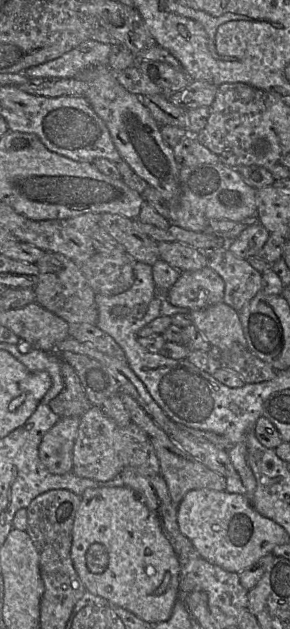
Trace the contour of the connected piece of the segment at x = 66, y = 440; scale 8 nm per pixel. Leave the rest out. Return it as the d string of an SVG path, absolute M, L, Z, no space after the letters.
M81 416L60 418L39 445L39 458L50 473L72 472L72 454Z

